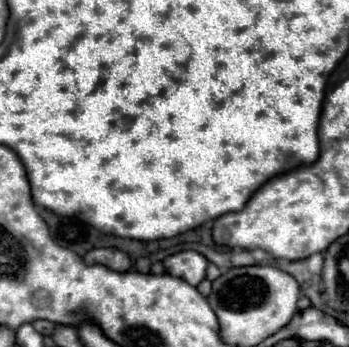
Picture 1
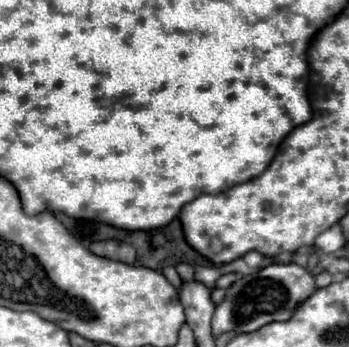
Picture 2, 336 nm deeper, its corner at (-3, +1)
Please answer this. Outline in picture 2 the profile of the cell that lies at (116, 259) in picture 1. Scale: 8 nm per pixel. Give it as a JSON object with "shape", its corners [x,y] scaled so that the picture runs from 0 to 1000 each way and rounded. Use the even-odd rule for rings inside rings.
{"shape":[[[332,689],[275,695],[275,700],[258,706],[258,723],[269,735],[287,735],[287,741],[304,741],[304,746],[321,746],[321,752],[350,752],[350,758],[384,758],[384,746],[390,746],[384,712],[367,706],[367,700],[332,695]]]}

